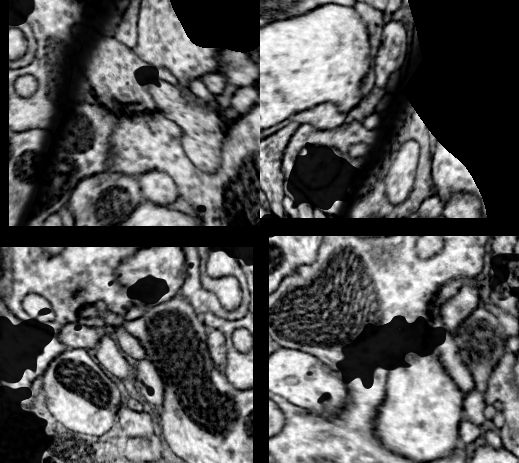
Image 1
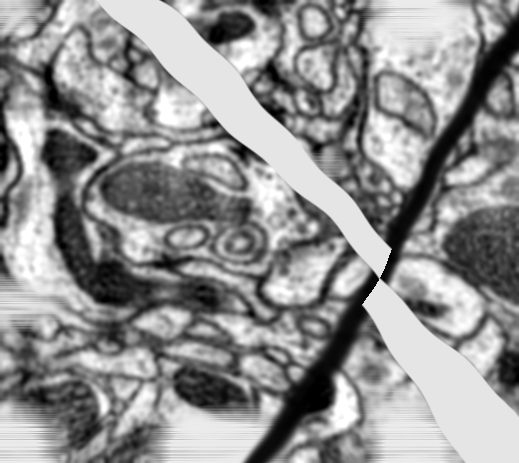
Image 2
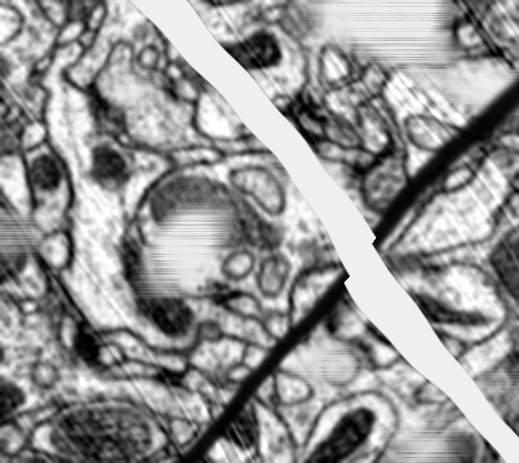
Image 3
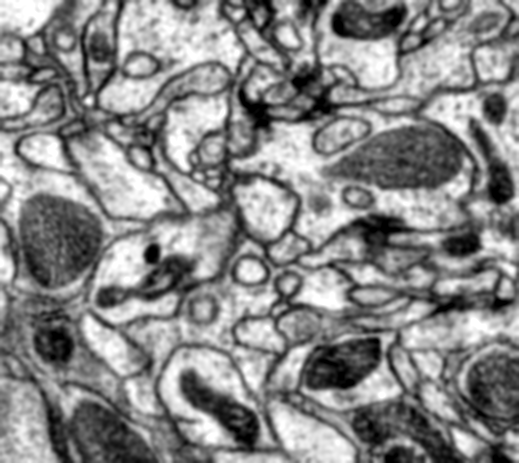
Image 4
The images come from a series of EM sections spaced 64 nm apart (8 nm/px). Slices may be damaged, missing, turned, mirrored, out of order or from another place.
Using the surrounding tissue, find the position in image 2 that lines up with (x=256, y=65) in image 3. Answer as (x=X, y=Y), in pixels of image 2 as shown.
(x=228, y=39)

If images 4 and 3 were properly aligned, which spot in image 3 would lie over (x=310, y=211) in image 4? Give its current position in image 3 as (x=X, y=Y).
(x=277, y=288)

